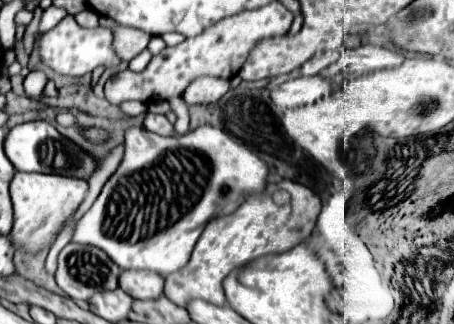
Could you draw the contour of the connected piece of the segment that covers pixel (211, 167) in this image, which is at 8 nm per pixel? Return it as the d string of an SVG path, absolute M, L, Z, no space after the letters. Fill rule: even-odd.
M138 126L126 130L126 152L118 170L104 184L98 200L76 224L72 240L104 250L122 270L150 270L168 276L186 266L206 222L232 214L248 196L262 194L270 166L248 146L234 142L214 126L200 126L184 136L166 138Z

